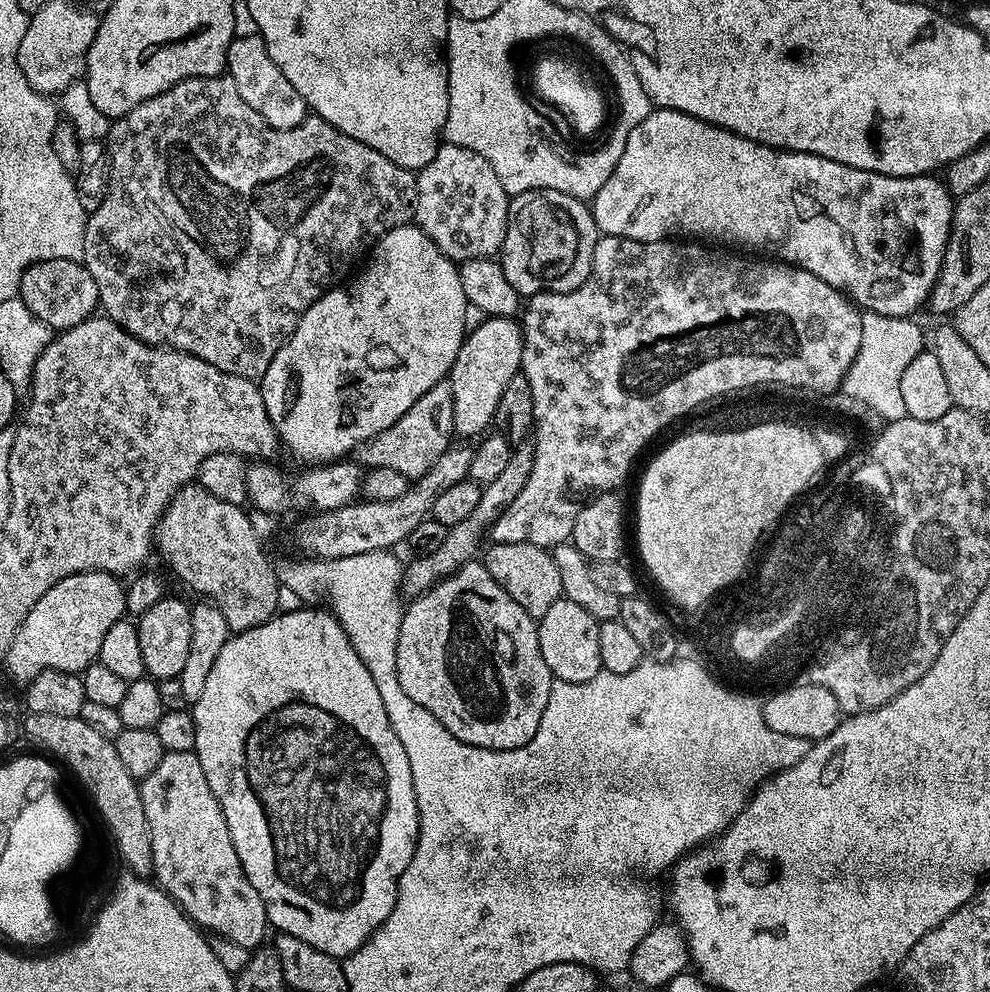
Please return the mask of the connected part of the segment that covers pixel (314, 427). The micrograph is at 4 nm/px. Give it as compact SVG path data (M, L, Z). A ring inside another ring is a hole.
M409 222L390 230L381 240L377 240L374 245L376 257L355 273L356 281L341 283L329 292L324 292L322 298L318 298L311 306L304 311L304 317L298 322L298 326L290 334L290 338L274 354L274 362L266 370L264 379L259 381L260 393L266 402L266 410L270 414L272 424L276 427L276 435L300 460L304 462L336 462L347 457L349 453L360 447L370 438L382 434L386 426L394 426L430 386L434 386L439 380L445 379L452 371L454 358L458 358L458 350L462 346L466 335L464 328L464 315L470 312L468 299L462 294L462 282L460 281L460 269L453 261L448 259L446 254L434 246L434 242L429 236L417 228L415 223Z

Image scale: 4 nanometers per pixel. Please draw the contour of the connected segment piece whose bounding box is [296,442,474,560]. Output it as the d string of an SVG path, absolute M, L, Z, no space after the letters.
M468 442L453 443L444 451L442 458L430 466L425 476L419 476L409 483L406 494L390 498L390 502L361 499L329 512L305 515L308 517L296 524L296 548L301 552L297 553L304 558L333 560L350 558L350 554L386 552L395 549L395 544L403 545L418 522L429 519L434 498L442 494L442 490L454 486L454 482L468 479L473 449L473 445Z

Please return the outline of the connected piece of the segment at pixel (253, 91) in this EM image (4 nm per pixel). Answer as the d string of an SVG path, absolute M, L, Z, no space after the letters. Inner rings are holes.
M260 35L233 38L228 51L226 74L234 82L234 86L238 86L238 94L242 94L242 99L278 130L290 130L310 114L302 94L298 94L298 90L290 86L286 74L278 70L278 65L274 58L270 58L270 50L266 50L266 42Z

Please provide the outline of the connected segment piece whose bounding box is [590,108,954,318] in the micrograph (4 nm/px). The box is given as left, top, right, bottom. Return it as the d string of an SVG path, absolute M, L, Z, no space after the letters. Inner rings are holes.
M656 108L626 138L626 150L614 166L614 174L606 178L606 186L590 201L592 217L596 223L597 233L605 236L621 236L631 240L662 240L665 238L691 238L696 242L711 242L728 250L739 250L744 254L759 254L764 258L775 258L785 264L793 264L807 272L812 272L822 282L840 289L853 304L861 309L877 312L883 316L913 315L919 304L923 305L932 294L932 287L940 273L944 251L948 245L948 235L952 229L952 209L954 197L943 179L935 180L935 175L927 176L887 176L870 170L858 170L830 158L815 156L809 152L785 152L782 148L771 148L742 138L738 133L716 124L707 124L704 120L694 118L685 112L673 108Z

